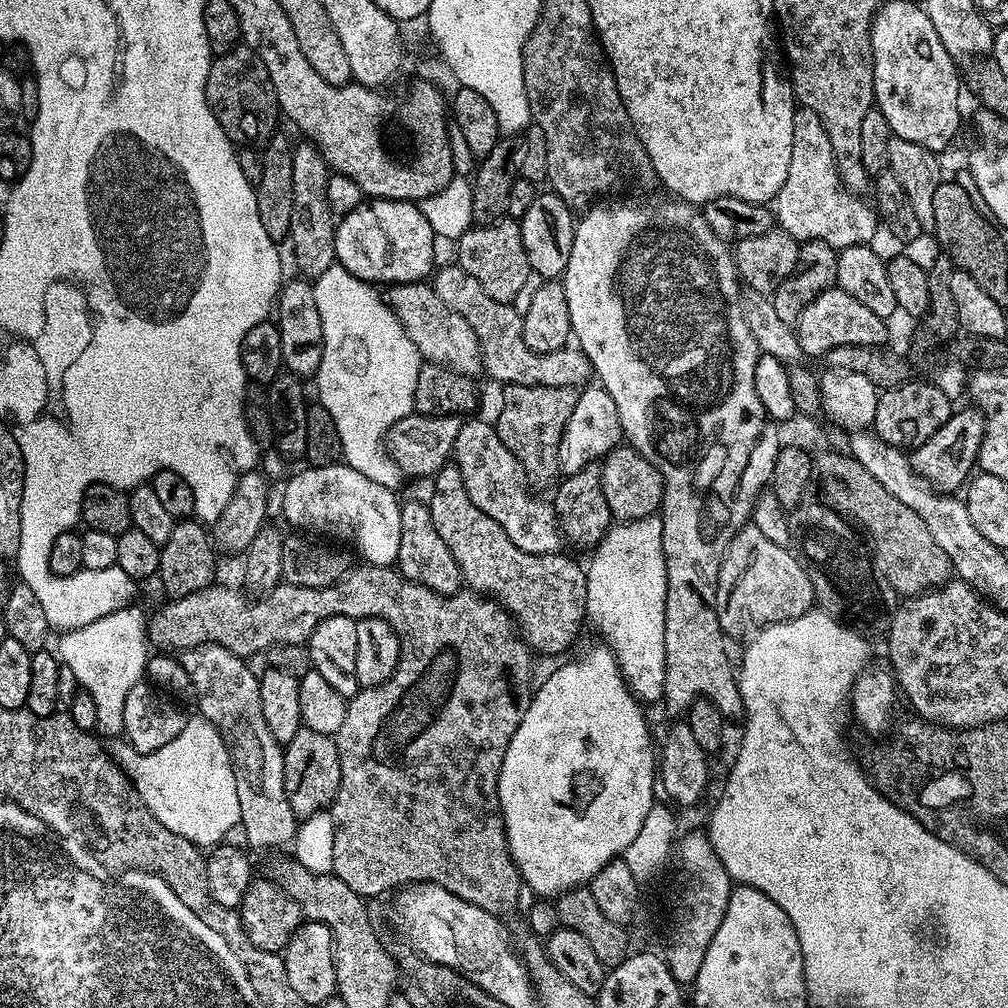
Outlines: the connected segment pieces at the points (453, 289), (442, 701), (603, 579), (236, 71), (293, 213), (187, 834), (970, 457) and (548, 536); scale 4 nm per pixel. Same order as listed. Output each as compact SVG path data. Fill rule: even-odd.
M449 262L440 273L435 273L434 287L438 298L450 310L464 315L474 334L477 335L479 355L482 357L482 368L494 379L504 384L541 384L542 386L566 386L579 389L589 383L588 376L593 375L592 363L586 354L576 346L565 346L556 352L532 352L523 341L523 319L521 313L512 304L499 304L490 298L478 286L475 278L470 278L460 265Z
M361 563L361 568L353 567L338 582L321 588L310 586L294 586L293 584L279 583L274 590L263 593L253 604L248 604L249 597L243 591L235 592L232 588L223 588L220 582L213 582L208 588L198 592L186 594L181 600L169 599L156 613L149 615L146 620L146 639L153 649L156 650L183 650L185 648L197 648L203 644L217 644L234 654L245 658L253 658L259 654L267 653L268 649L275 644L307 641L308 634L326 618L335 616L348 616L352 620L364 620L367 616L386 621L396 631L400 639L400 661L394 670L394 674L386 682L382 682L378 688L360 688L357 695L347 701L345 718L342 726L334 739L338 746L338 758L340 759L340 786L336 799L331 806L334 830L334 866L332 875L342 878L354 894L365 898L380 898L383 892L391 893L401 886L409 884L437 884L450 894L458 894L466 902L474 906L482 906L482 910L503 913L503 908L508 908L520 896L522 881L516 864L512 861L512 855L508 849L508 835L504 829L504 815L500 809L500 795L498 794L498 778L502 770L502 762L506 758L506 750L510 746L510 738L520 729L522 718L528 712L528 707L534 695L534 683L532 684L532 659L533 653L527 644L520 639L514 621L505 609L501 608L495 600L485 598L471 590L461 590L452 596L440 596L434 590L430 590L421 584L401 576L395 567ZM436 668L436 688L420 688L420 683L428 676L428 671Z
M659 515L641 520L617 523L608 529L603 540L591 553L592 565L587 565L588 615L590 624L600 631L609 653L615 656L618 670L624 675L624 683L637 701L659 701L664 694L666 678L666 646L664 645L664 607L666 606L666 562L662 546L663 519Z
M239 45L213 59L208 71L206 92L212 113L232 143L262 146L272 138L275 123L280 120L277 96L268 82L265 63L247 45Z
M311 142L297 143L292 149L294 170L294 206L290 210L290 241L292 240L292 256L300 263L305 277L315 278L321 276L336 259L336 225L334 213L328 204L326 186L330 169L324 161L324 155L319 148Z
M193 715L185 723L182 734L174 738L174 742L166 742L157 752L145 752L143 754L134 752L132 745L123 739L116 738L111 741L111 751L115 759L119 761L128 778L138 790L142 802L174 834L186 838L190 843L208 850L221 843L224 836L240 822L240 807L238 806L238 790L236 789L236 775L232 773L232 760L228 757L228 747L224 744L224 739L218 734L218 730L209 720L203 716Z
M969 406L961 410L953 411L952 417L941 426L938 431L926 442L922 442L916 448L911 449L910 459L912 469L927 480L933 489L945 494L956 494L965 487L966 481L973 475L980 455L980 443L984 441L984 416L975 407Z
M468 418L461 423L454 449L454 463L462 474L464 488L468 492L470 502L482 510L494 522L504 527L504 533L518 546L518 550L526 550L530 554L559 553L562 537L556 525L556 514L551 503L543 504L528 493L529 485L520 470L520 464L510 454L510 450L502 442L495 427L484 420Z

